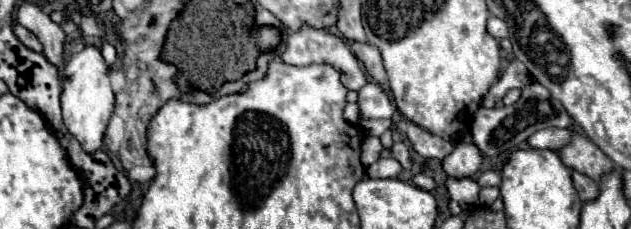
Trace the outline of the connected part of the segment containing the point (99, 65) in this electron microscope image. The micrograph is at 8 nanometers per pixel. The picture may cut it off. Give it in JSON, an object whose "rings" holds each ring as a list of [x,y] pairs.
{"rings":[[[85,46],[81,52],[73,54],[65,68],[63,68],[63,94],[61,94],[61,108],[63,108],[63,122],[65,128],[83,144],[85,152],[95,152],[103,144],[103,132],[107,128],[109,116],[113,112],[113,90],[109,80],[109,64],[103,60],[99,48]]]}

